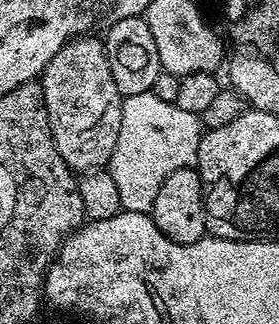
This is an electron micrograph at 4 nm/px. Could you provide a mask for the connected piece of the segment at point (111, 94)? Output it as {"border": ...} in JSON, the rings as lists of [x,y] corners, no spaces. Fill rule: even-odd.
{"border":[[[70,39],[40,75],[57,151],[73,171],[94,172],[109,165],[119,140],[124,96],[116,87],[103,39]]]}

